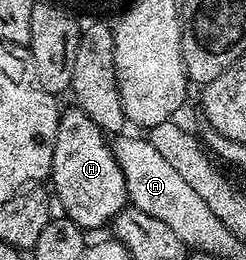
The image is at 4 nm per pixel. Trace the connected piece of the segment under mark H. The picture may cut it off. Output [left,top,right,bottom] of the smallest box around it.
[48,106,129,230]

